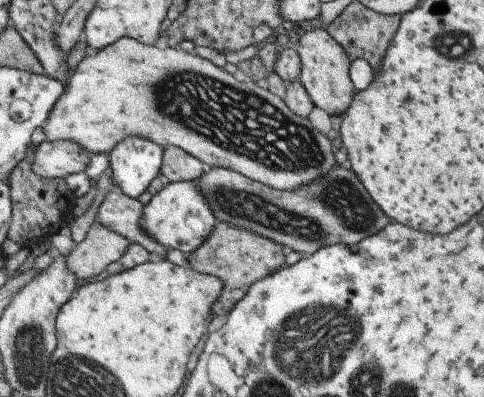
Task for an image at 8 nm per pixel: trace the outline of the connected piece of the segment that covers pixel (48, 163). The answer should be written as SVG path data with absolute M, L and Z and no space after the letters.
M74 141L42 142L33 155L32 171L40 177L66 178L84 172L92 157Z

